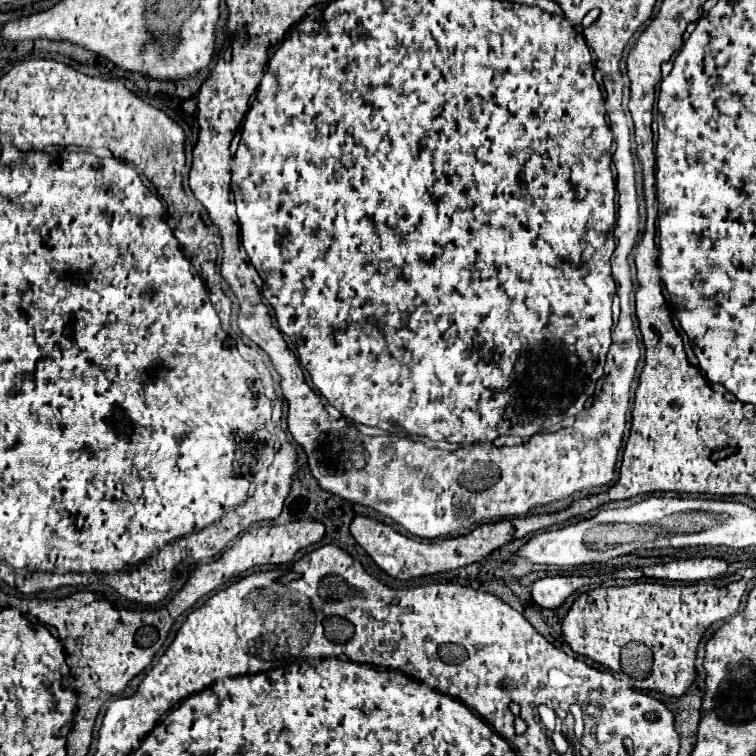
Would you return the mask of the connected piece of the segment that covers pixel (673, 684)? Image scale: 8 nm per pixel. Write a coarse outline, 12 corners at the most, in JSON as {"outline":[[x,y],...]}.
{"outline":[[747,581],[579,595],[573,653],[681,697]]}

